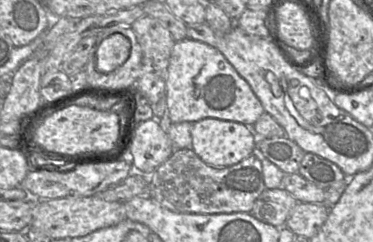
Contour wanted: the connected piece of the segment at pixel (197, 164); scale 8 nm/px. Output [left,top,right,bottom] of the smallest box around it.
[148,149,265,213]

